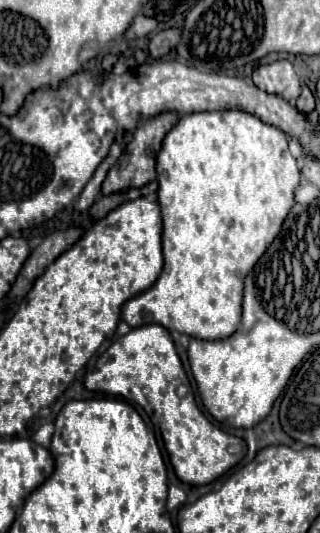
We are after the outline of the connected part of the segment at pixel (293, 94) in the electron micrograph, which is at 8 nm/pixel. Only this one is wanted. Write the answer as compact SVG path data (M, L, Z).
M277 60L273 64L261 66L253 72L255 86L263 86L265 92L283 96L285 100L297 100L301 94L299 78L289 60Z

